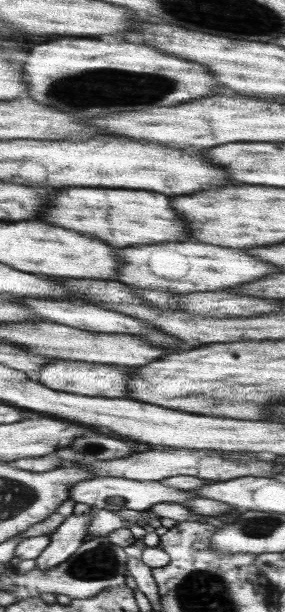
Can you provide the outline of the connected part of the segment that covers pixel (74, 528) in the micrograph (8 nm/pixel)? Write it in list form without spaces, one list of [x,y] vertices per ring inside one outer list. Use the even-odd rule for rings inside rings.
[[[92,511],[88,514],[70,514],[66,519],[49,535],[49,545],[39,553],[36,560],[36,569],[44,573],[62,564],[74,551],[82,545],[88,532],[86,527],[92,519]]]

